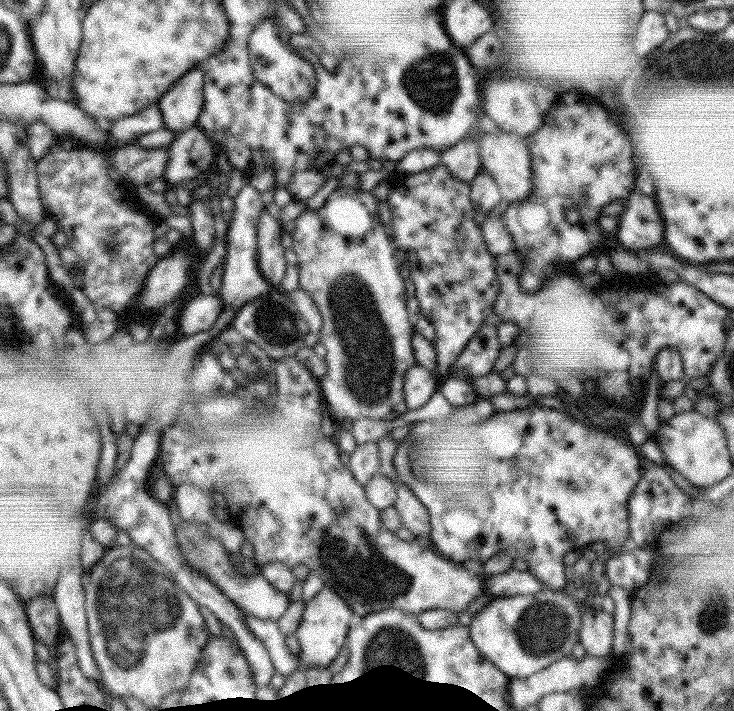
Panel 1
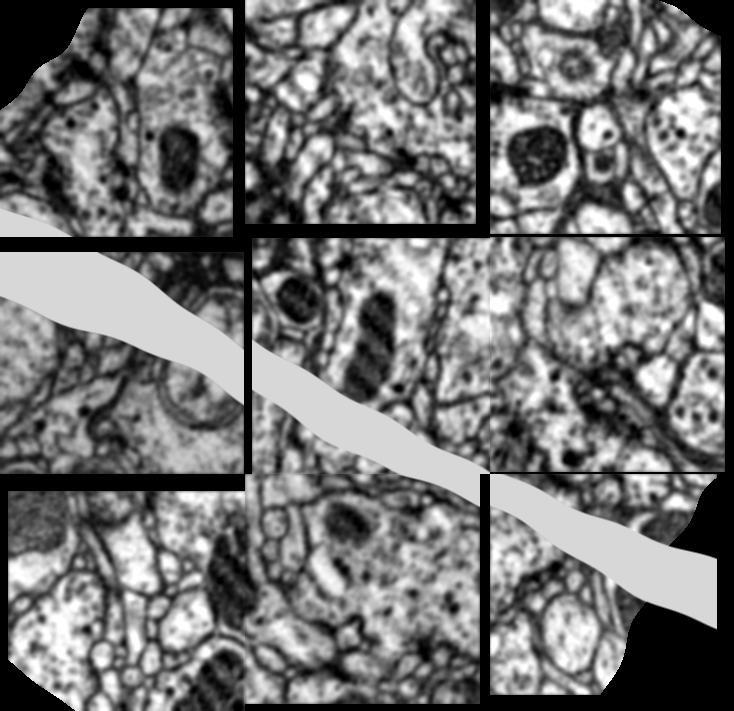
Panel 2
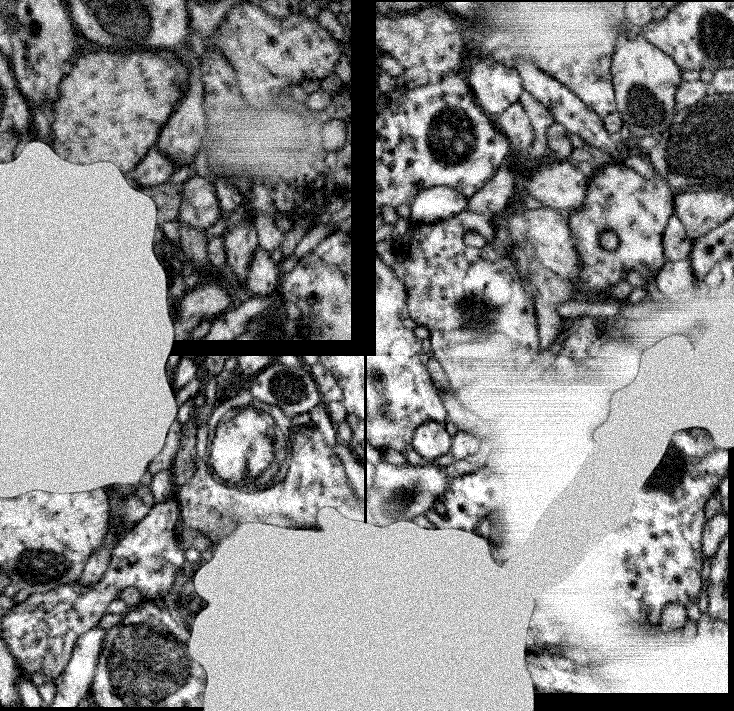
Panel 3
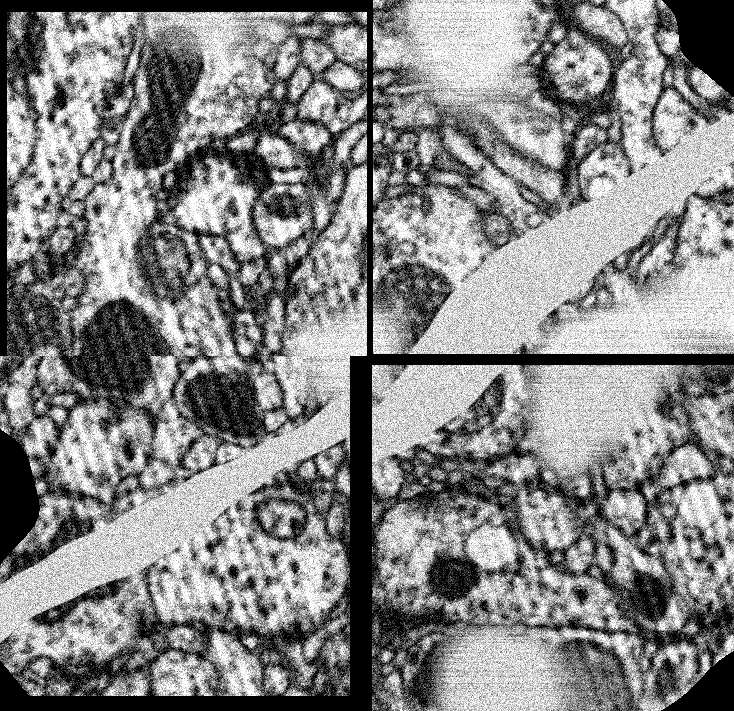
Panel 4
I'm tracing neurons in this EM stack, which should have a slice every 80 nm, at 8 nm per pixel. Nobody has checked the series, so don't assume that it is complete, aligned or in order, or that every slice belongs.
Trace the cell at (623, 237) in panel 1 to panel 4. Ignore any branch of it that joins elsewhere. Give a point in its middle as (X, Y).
(624, 510)

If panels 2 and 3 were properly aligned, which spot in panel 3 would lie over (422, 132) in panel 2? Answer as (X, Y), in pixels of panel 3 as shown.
(320, 177)

